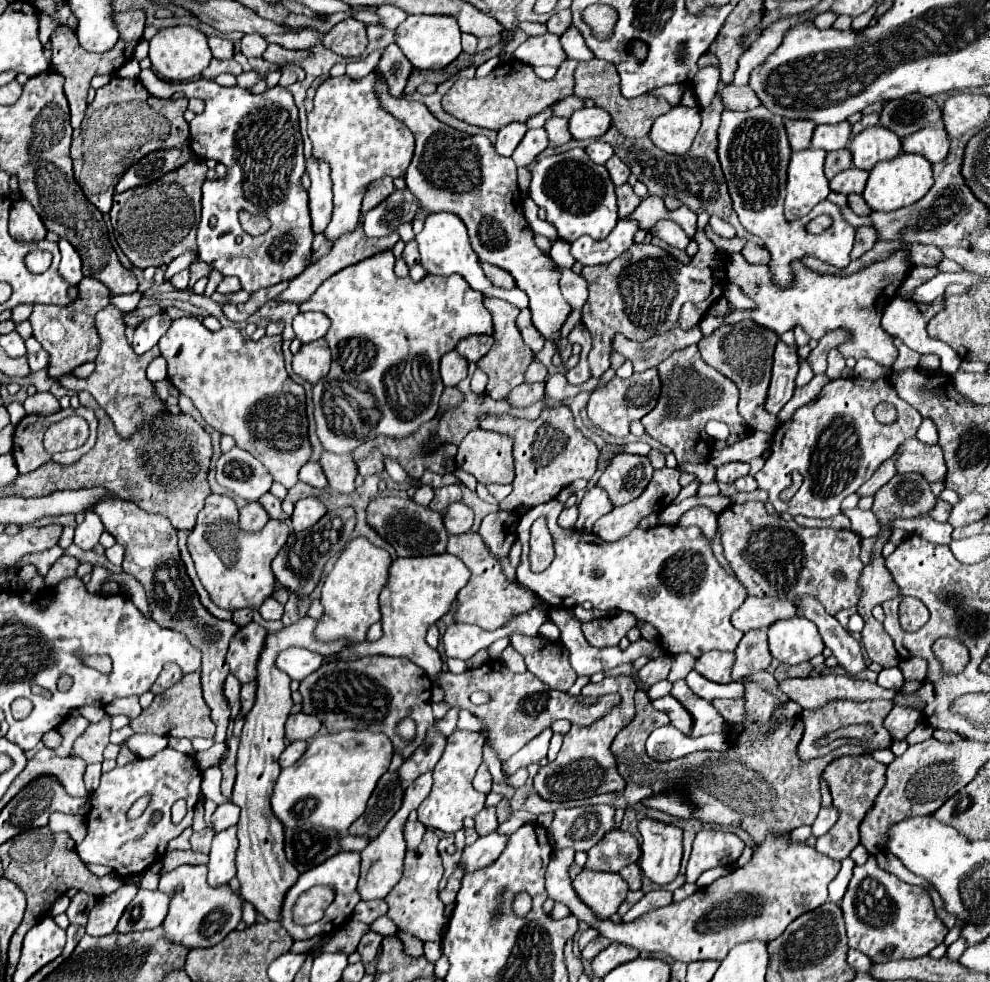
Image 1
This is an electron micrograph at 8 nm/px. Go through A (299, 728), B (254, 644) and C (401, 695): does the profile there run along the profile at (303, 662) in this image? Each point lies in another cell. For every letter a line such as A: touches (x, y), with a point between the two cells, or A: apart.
A: apart
B: apart
C: touches (313, 672)

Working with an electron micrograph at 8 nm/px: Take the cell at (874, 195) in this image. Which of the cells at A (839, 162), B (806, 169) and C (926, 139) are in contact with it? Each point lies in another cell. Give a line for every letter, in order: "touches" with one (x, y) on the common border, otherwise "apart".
A: apart
B: apart
C: touches (920, 154)

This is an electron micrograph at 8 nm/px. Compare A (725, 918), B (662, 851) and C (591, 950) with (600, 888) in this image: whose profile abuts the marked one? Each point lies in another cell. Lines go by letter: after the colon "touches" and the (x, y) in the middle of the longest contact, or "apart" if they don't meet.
A: touches (586, 903)
B: apart
C: apart

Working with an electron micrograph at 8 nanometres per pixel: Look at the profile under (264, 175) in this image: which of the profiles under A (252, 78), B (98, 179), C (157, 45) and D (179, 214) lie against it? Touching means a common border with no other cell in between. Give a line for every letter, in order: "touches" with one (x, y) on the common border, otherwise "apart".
A: touches (242, 87)
B: touches (149, 91)
C: touches (171, 80)
D: touches (200, 215)

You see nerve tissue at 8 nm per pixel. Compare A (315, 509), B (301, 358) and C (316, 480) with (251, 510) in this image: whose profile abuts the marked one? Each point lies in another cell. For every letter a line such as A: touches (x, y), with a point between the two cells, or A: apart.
A: apart
B: apart
C: apart

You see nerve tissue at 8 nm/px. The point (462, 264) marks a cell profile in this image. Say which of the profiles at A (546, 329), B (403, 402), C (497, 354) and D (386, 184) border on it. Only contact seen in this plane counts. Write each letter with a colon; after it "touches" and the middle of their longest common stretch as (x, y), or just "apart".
A: touches (465, 227)
B: touches (461, 277)
C: touches (504, 300)
D: apart

